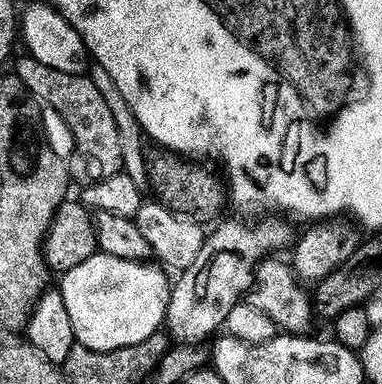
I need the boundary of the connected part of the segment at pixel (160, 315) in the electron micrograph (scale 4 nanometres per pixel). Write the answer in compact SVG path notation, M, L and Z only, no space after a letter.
M100 253L87 257L82 264L64 272L60 276L59 290L63 305L67 305L67 314L73 318L74 340L89 351L112 353L158 334L165 321L171 288L164 273L160 266L149 261Z

